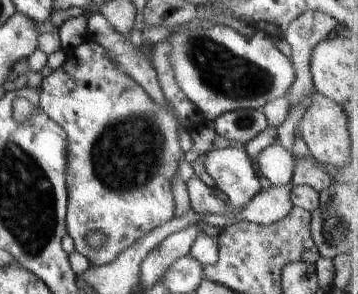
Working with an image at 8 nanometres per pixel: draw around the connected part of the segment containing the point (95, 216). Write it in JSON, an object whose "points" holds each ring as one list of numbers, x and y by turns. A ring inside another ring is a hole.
{"points":[[86,37,78,46,64,48,66,60,42,79,40,109,67,134,66,230,74,241,76,251,85,255,91,268,111,263,118,255,140,240,146,233,174,218,174,202,171,182,178,173,184,151,179,146,179,133,205,122,202,111,181,91,175,79,175,71,169,55,171,42,163,40,147,49,157,81,165,99,165,107,154,99,128,75,125,75,104,53,103,46],[91,232,104,233,101,247,88,247,86,237]]}

